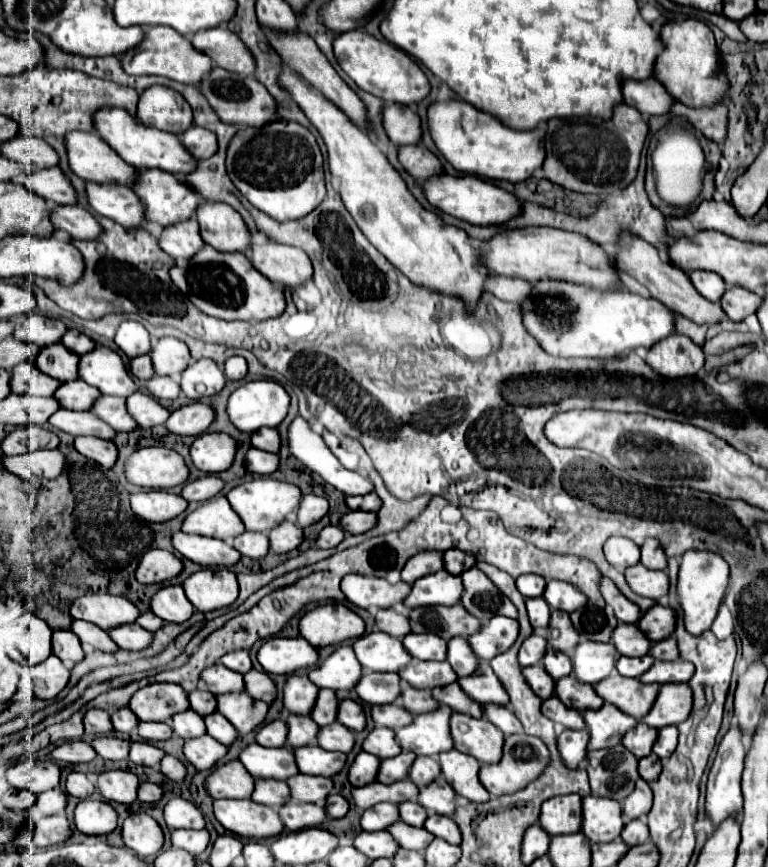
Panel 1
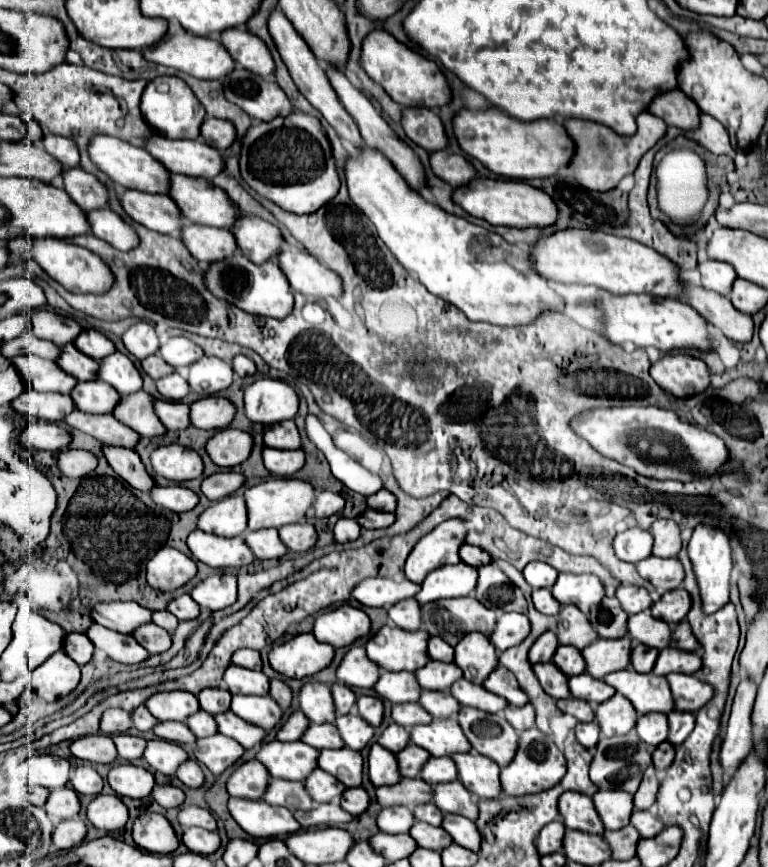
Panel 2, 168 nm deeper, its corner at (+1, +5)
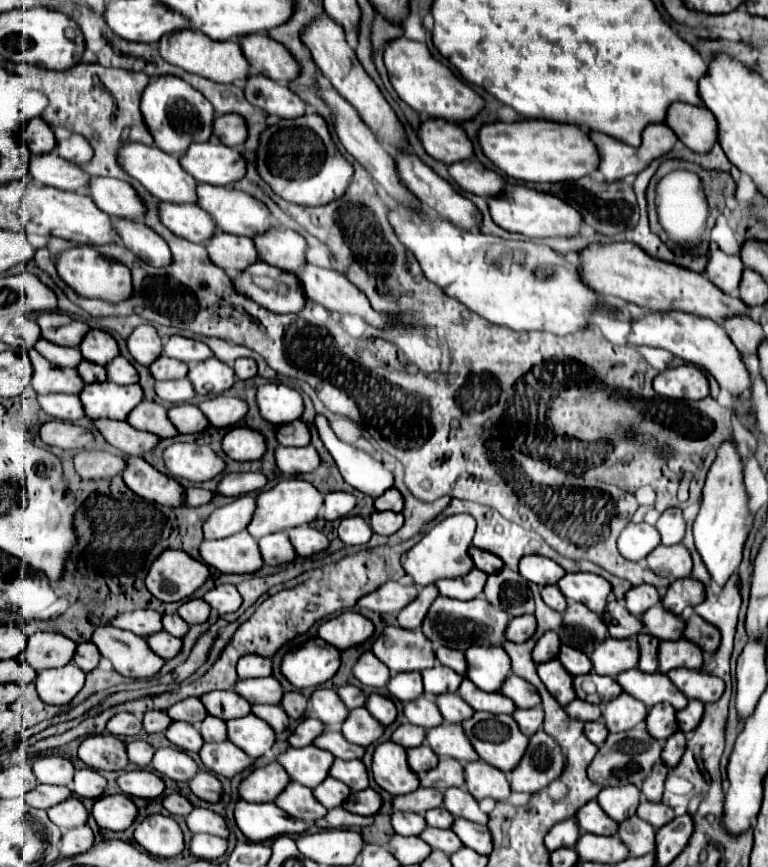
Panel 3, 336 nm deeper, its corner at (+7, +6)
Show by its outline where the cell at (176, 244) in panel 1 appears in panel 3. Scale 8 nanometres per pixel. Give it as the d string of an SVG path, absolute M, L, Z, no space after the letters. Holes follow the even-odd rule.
M216 233L206 245L212 263L222 267L230 277L238 277L248 265L260 261L254 241L248 237L238 237L232 233Z

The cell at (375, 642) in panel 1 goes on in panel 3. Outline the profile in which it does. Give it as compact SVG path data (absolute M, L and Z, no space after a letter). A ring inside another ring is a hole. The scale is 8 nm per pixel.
M386 627L374 641L372 653L392 671L424 671L436 665L436 653L420 629Z

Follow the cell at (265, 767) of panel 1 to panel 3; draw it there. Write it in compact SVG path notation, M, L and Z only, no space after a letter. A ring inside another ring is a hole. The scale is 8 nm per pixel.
M312 745L302 749L290 747L278 757L278 761L288 771L292 781L314 789L316 785L320 785L320 781L328 777L328 769L332 767L334 755Z

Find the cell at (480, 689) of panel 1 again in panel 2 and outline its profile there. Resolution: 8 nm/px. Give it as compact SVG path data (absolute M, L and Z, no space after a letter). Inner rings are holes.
M498 666L498 668L482 682L482 686L484 686L488 692L506 698L510 706L524 706L524 704L528 702L526 694L524 694L524 692L520 690L520 686L518 686L514 674L508 672L504 666Z

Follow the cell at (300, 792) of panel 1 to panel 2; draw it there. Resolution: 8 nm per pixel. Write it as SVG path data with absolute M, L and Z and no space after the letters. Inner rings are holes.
M320 768L312 770L312 774L306 776L304 786L306 786L306 790L308 790L308 794L312 796L314 802L330 802L330 800L336 800L346 790L346 786L342 786L342 782L338 782L332 774L326 774Z

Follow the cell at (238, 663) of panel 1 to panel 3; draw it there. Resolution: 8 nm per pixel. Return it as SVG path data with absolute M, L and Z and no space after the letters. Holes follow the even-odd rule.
M244 655L238 661L238 677L254 679L254 677L270 677L272 675L272 659L260 655Z

